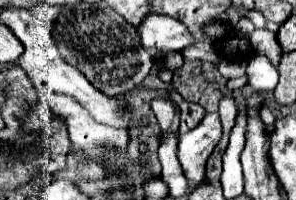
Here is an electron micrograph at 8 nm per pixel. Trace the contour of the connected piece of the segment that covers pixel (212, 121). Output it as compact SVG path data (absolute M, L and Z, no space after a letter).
M205 114L205 118L193 130L179 134L177 158L187 182L201 182L205 178L205 162L213 148L221 140L219 114Z

